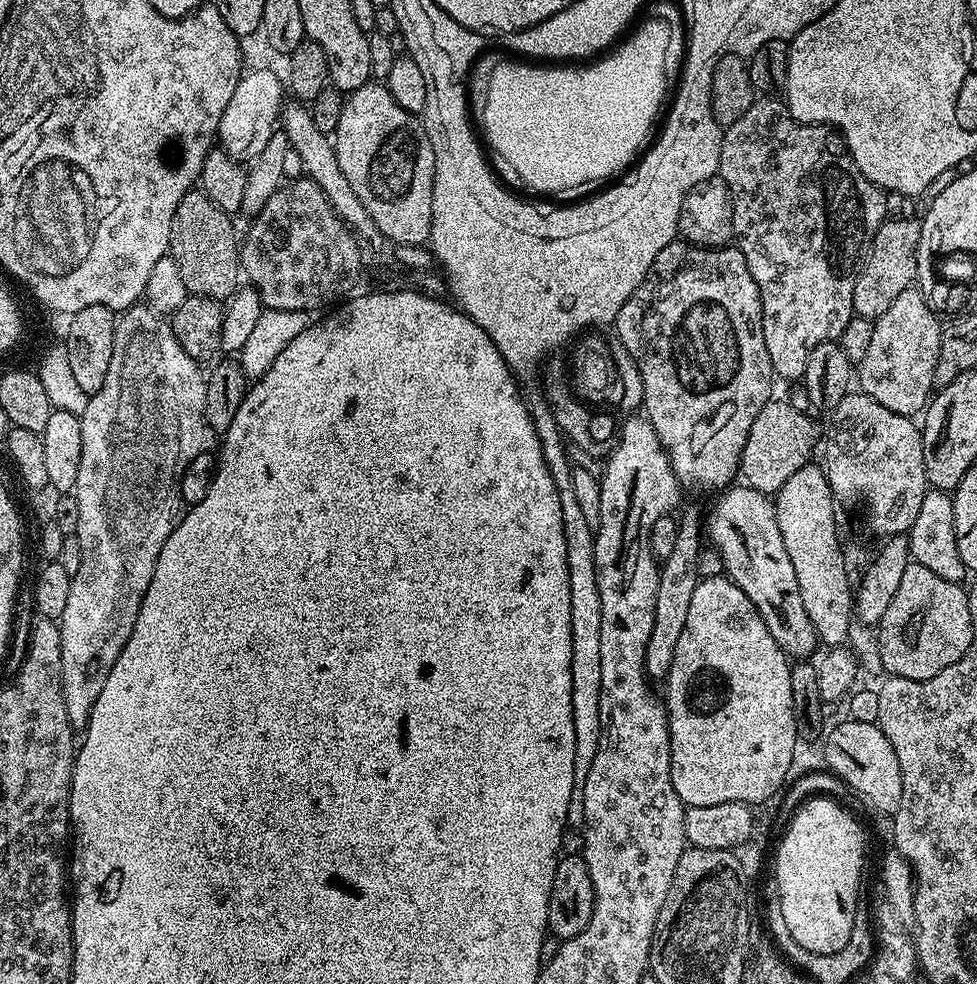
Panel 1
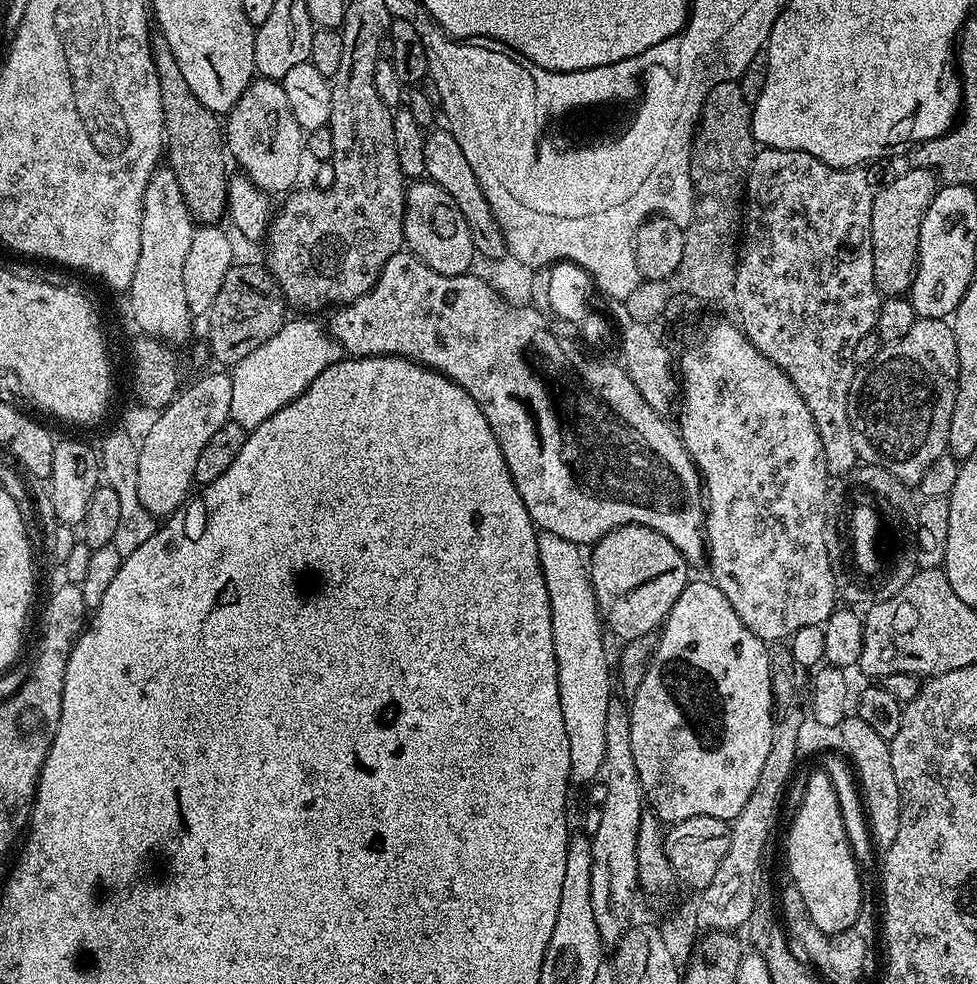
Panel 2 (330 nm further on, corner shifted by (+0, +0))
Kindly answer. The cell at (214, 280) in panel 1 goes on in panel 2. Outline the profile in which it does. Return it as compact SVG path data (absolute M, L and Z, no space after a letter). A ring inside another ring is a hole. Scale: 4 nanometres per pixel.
M159 34L152 36L152 61L158 74L158 94L162 98L164 111L164 142L166 162L182 186L182 198L190 210L193 221L204 226L216 226L225 219L228 211L228 172L226 141L217 113L211 112L191 92L178 61L170 51L166 38Z

